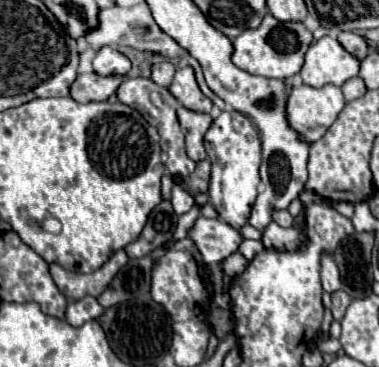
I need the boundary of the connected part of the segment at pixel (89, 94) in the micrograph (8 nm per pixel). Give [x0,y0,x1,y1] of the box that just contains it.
[70,73,122,103]

